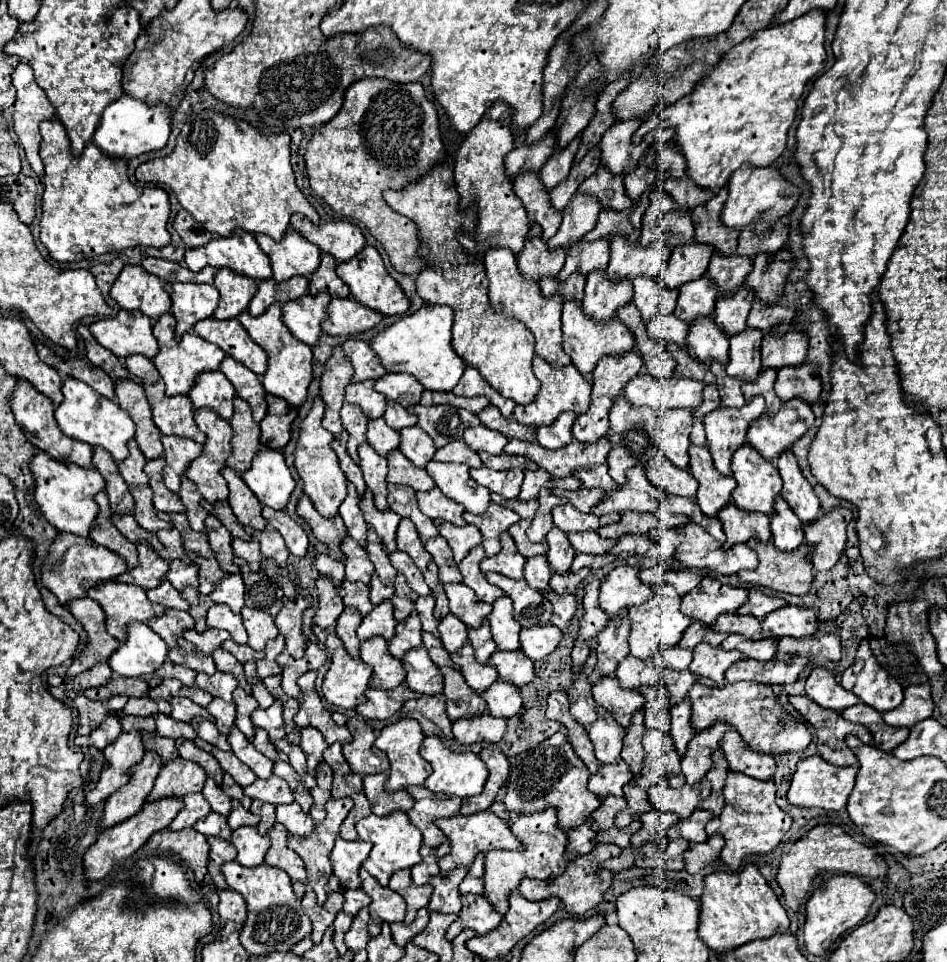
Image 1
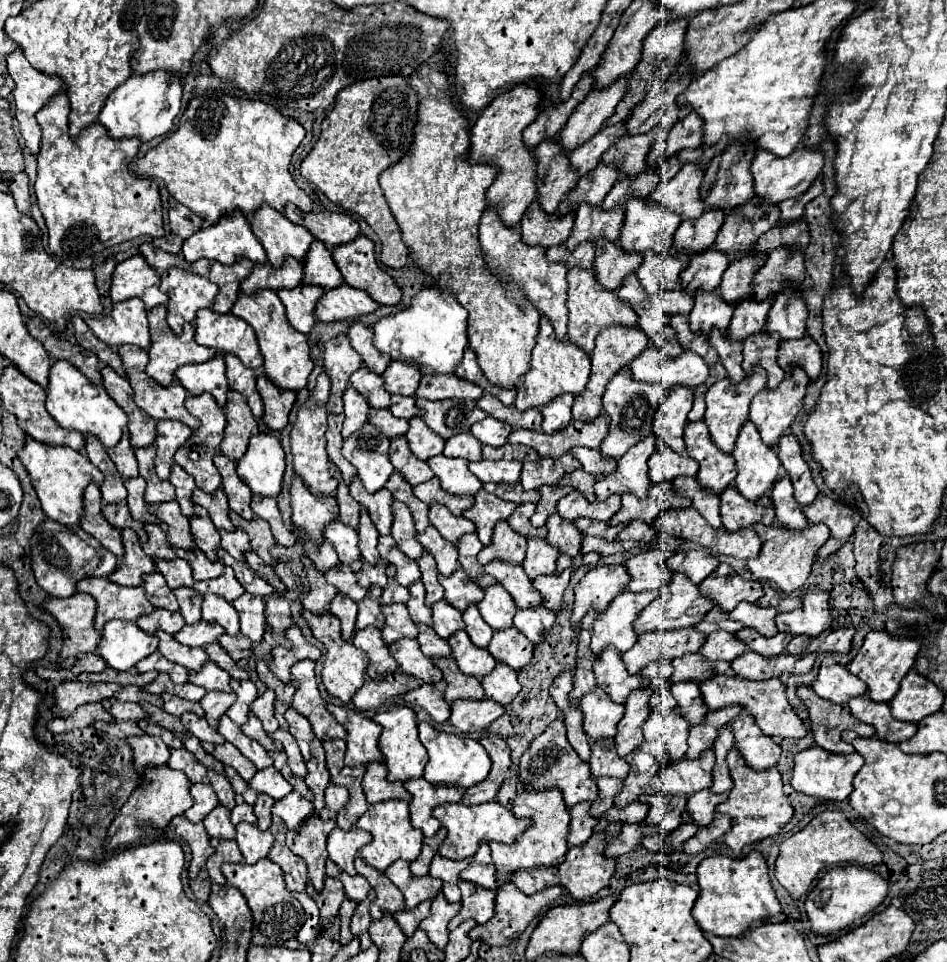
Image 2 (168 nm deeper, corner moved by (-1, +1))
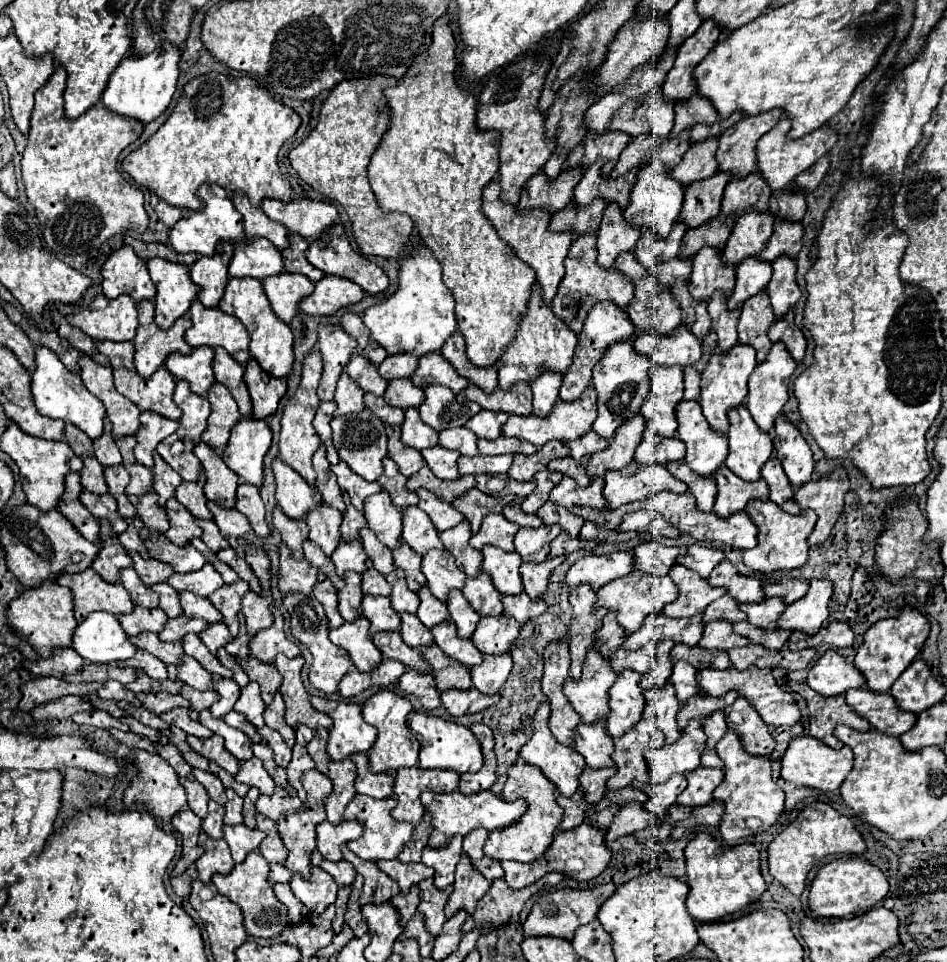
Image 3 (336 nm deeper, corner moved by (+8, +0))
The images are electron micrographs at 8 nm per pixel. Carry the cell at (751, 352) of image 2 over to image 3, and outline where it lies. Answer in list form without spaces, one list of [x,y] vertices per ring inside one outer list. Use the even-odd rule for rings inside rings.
[[[766,294],[754,296],[748,300],[748,306],[742,306],[738,322],[738,340],[740,344],[752,346],[756,352],[768,352],[772,342],[768,340],[768,328],[774,324],[770,302]]]

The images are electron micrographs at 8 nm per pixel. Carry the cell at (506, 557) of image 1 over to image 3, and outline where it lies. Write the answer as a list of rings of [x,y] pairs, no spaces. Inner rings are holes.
[[[490,514],[482,520],[480,532],[470,538],[470,546],[482,550],[484,546],[498,546],[506,552],[514,552],[514,534],[518,532],[518,524],[508,522],[502,514]]]

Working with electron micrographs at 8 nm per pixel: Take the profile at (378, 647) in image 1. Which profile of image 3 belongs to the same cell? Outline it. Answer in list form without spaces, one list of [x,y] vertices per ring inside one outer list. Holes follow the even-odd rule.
[[[360,616],[358,622],[344,622],[340,628],[330,630],[330,640],[350,654],[350,660],[360,672],[372,672],[382,662],[382,654],[372,644],[368,628],[370,622]]]

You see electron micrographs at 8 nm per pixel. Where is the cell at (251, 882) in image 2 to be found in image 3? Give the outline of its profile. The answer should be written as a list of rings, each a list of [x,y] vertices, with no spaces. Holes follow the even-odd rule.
[[[256,850],[242,864],[236,864],[230,874],[214,874],[212,878],[212,884],[218,888],[218,892],[242,908],[244,928],[252,938],[272,938],[288,926],[288,908],[274,896],[274,890],[268,882],[268,872],[268,862]]]

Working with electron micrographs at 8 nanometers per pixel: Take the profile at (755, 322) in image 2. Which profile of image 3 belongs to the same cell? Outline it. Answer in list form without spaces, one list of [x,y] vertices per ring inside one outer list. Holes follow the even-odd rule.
[[[756,256],[746,258],[736,268],[736,288],[734,294],[728,298],[728,310],[736,310],[748,298],[766,290],[766,284],[772,278],[772,266],[768,262],[760,262]]]

